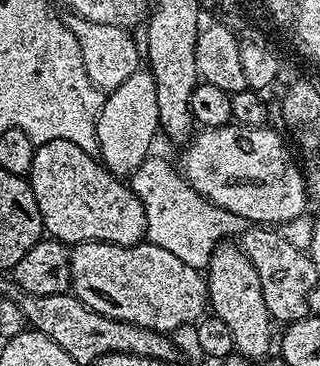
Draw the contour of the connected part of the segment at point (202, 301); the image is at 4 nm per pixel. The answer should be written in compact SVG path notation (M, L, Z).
M85 241L81 245L72 246L69 249L69 279L73 296L81 300L88 309L116 321L135 323L139 327L170 335L179 327L200 321L206 316L209 304L206 274L150 243L108 245L105 241Z

